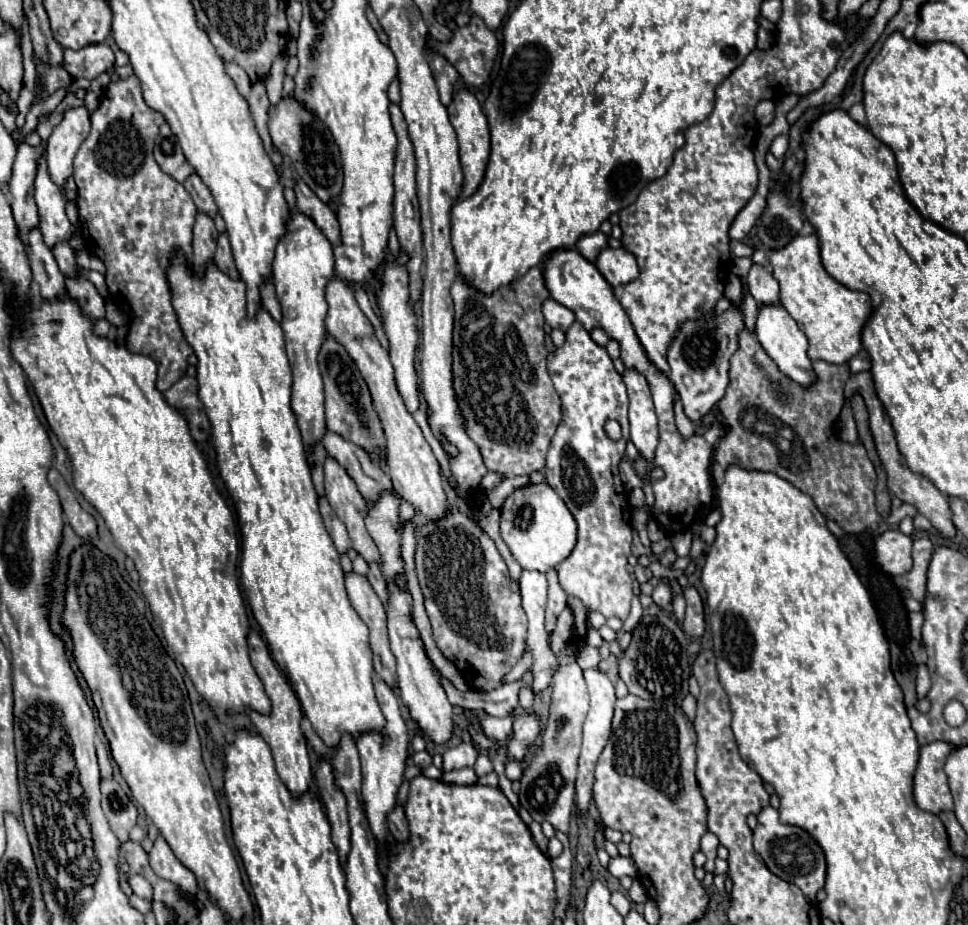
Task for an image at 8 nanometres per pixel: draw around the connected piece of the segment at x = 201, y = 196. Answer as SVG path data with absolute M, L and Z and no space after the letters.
M191 174L187 180L185 180L185 190L191 194L195 206L199 212L215 218L217 216L217 206L213 202L213 196L209 194L209 188L201 182L201 178L197 178L197 174Z

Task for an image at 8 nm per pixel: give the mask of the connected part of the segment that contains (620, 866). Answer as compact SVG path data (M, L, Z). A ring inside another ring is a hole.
M611 858L609 864L609 874L615 878L623 878L623 876L637 876L637 866L631 858Z

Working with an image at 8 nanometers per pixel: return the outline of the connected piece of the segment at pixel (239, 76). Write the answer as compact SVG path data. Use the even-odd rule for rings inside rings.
M225 64L225 68L227 68L227 74L235 80L235 84L237 84L237 90L241 92L241 96L249 96L249 92L251 92L251 80L249 80L249 76L247 76L247 72L241 68L241 66L237 66L237 64Z

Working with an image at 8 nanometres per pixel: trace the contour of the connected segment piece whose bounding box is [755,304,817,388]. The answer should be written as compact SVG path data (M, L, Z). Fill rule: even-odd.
M777 304L777 306L761 306L759 308L759 316L757 316L757 340L761 342L761 346L765 348L765 352L771 356L771 360L777 364L777 368L791 378L793 382L801 384L803 388L811 388L817 380L815 372L813 372L813 364L807 356L807 338L801 332L801 328L797 326L797 322L789 316L789 312Z

